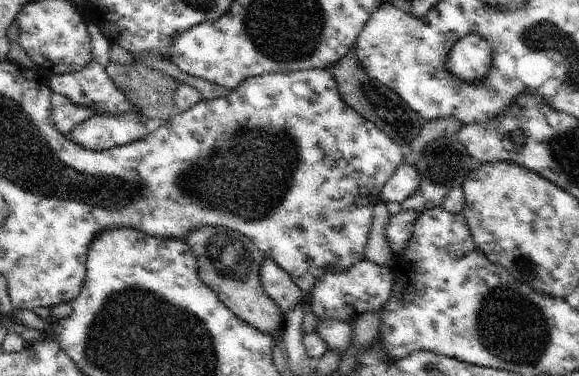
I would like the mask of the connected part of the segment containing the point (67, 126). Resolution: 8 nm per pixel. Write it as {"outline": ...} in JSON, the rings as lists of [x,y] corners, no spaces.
{"outline":[[[51,93],[51,122],[57,130],[67,136],[72,134],[76,126],[85,122],[89,117],[93,116],[93,108],[83,108],[75,106],[67,96],[59,93]]]}

